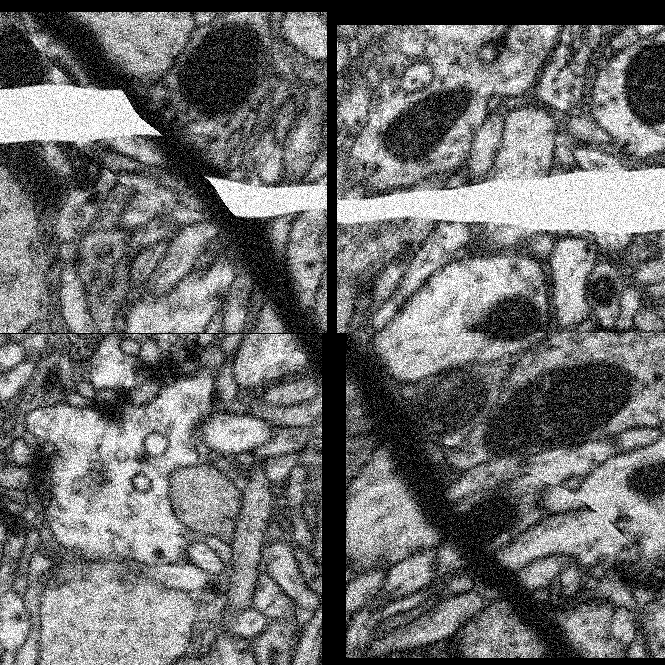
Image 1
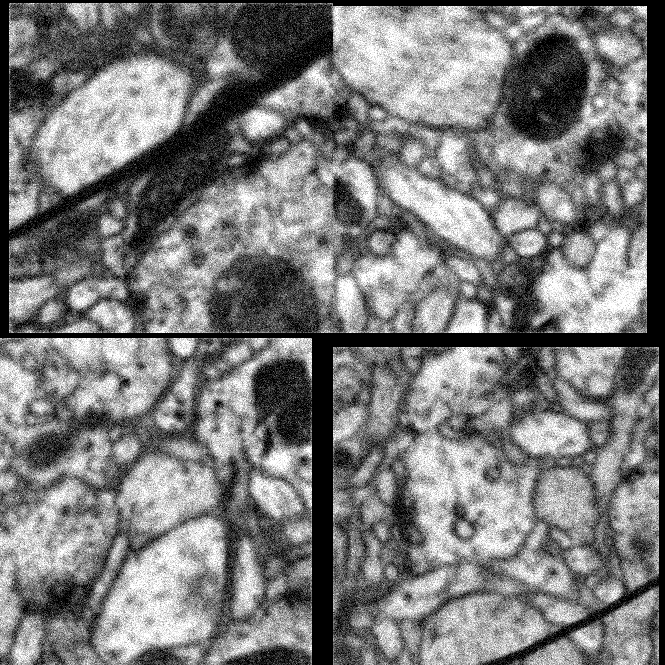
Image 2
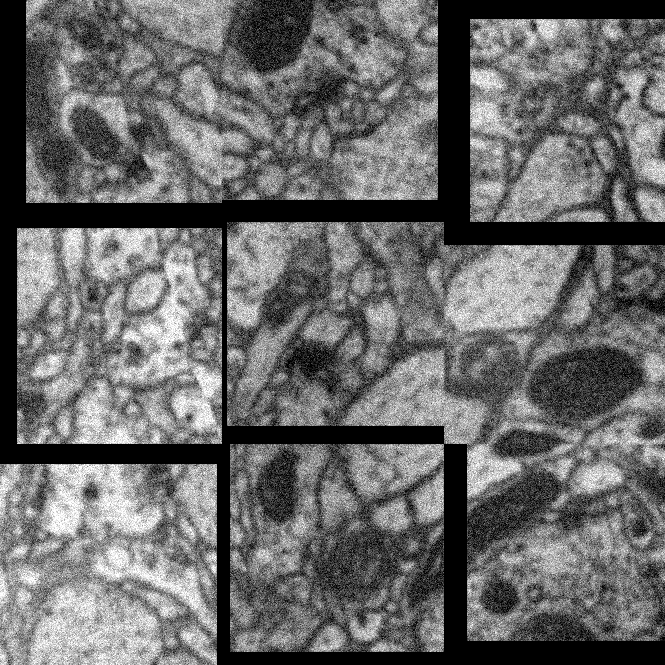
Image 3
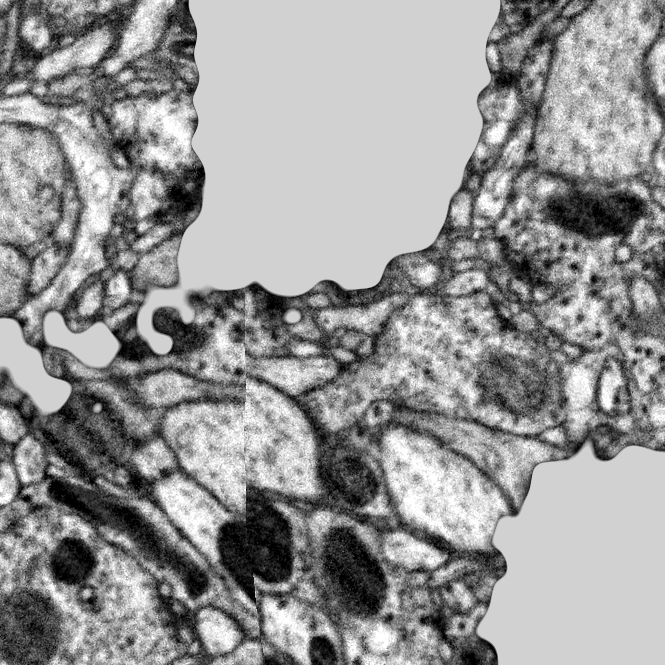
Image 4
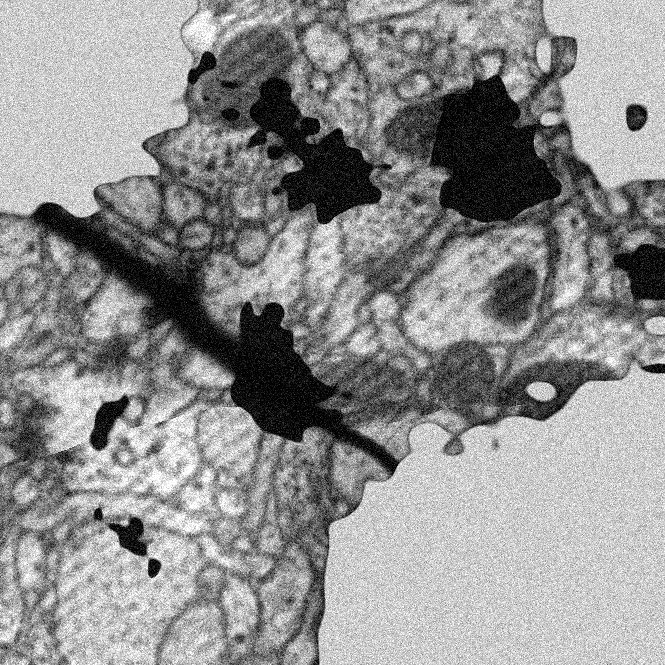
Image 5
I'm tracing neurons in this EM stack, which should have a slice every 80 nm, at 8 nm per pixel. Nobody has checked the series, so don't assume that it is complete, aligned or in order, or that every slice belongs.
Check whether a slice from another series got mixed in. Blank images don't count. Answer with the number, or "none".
none

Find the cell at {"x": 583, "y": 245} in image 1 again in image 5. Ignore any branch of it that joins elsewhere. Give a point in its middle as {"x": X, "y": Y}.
{"x": 570, "y": 222}

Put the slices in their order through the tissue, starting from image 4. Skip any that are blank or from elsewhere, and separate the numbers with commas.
4, 3, 2, 5, 1

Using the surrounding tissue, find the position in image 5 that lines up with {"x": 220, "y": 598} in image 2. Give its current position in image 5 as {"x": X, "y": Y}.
{"x": 539, "y": 301}

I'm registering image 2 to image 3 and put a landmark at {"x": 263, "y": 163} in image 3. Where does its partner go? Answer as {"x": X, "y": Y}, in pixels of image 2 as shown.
{"x": 564, "y": 235}

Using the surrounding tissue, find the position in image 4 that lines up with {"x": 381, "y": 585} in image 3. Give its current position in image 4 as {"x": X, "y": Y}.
{"x": 73, "y": 457}

